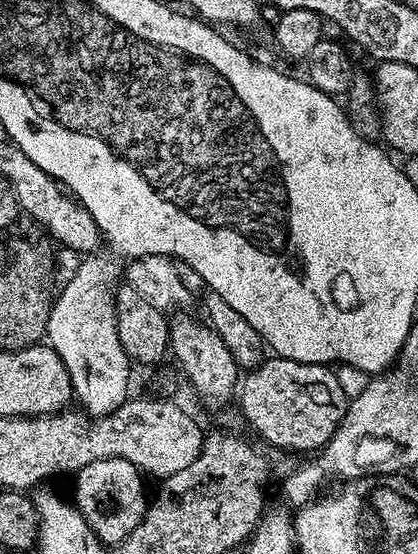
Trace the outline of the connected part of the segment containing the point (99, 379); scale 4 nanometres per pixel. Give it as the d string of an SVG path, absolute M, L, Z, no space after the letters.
M90 255L78 265L62 294L53 298L45 340L60 355L74 388L74 397L91 418L116 411L131 396L130 356L120 343L114 295L120 284L120 269L106 257Z

